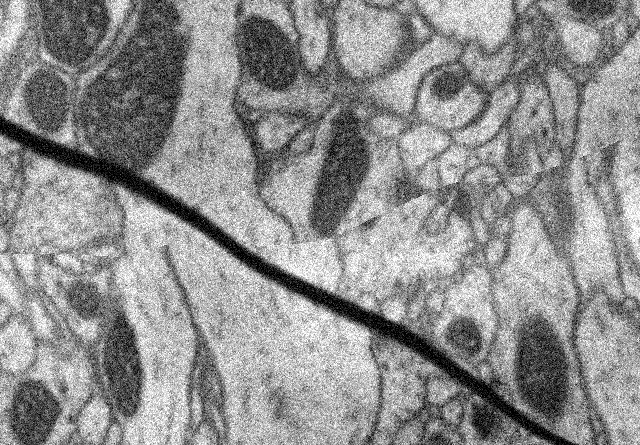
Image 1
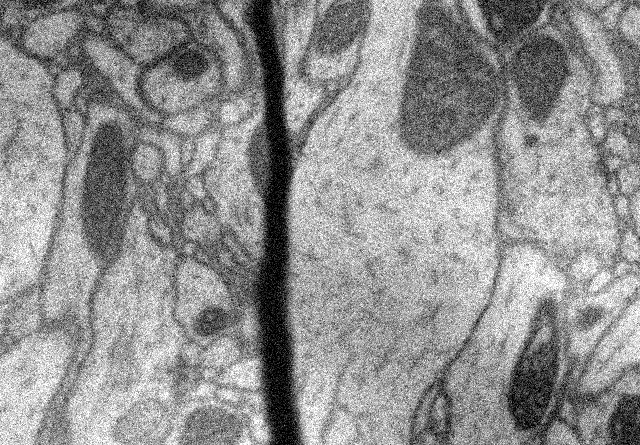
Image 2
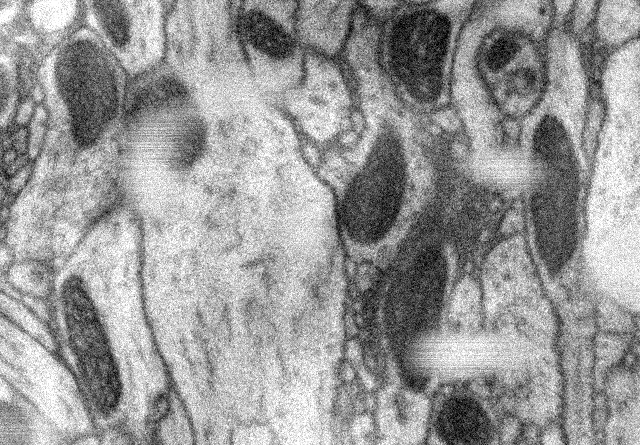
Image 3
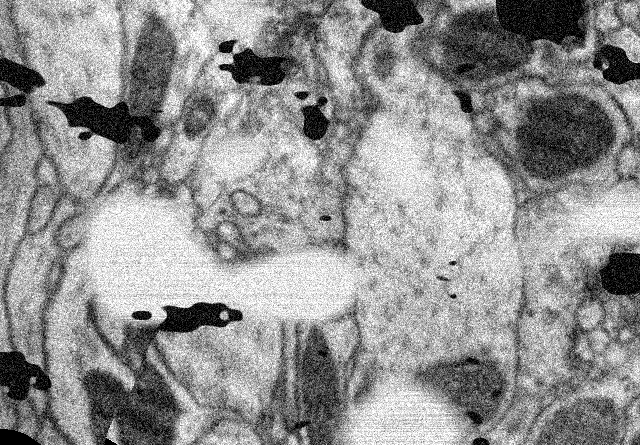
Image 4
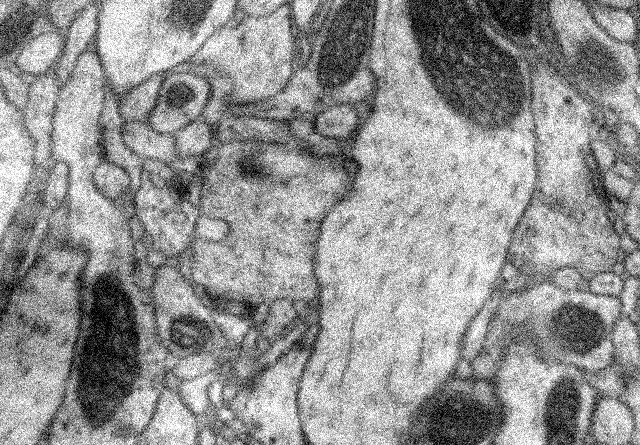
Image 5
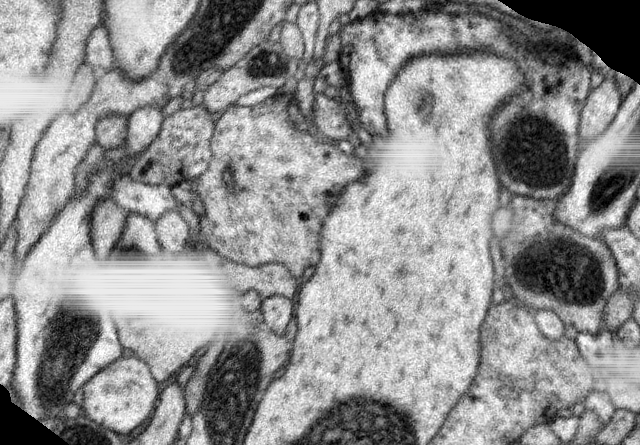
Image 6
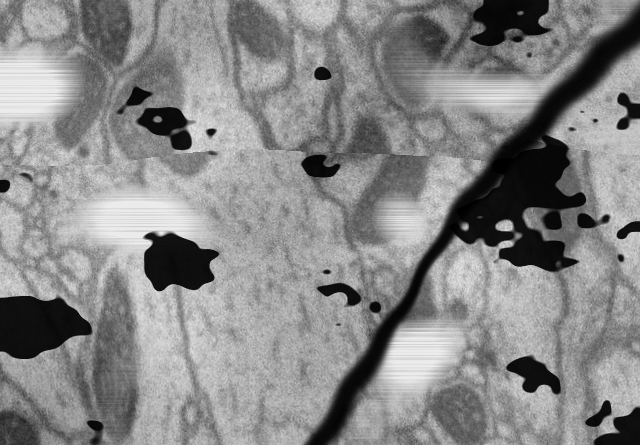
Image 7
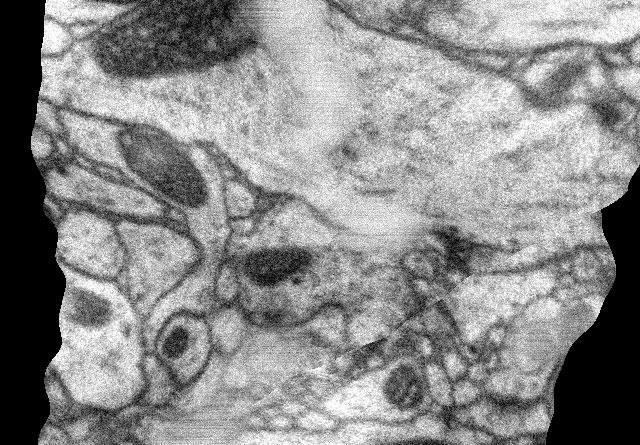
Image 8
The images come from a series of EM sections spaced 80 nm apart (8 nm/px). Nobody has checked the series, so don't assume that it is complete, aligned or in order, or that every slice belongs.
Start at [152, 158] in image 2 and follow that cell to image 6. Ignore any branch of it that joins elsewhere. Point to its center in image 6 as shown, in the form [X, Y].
[111, 130]

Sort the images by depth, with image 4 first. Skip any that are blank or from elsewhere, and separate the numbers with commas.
4, 6, 5, 8, 1, 2, 7, 3

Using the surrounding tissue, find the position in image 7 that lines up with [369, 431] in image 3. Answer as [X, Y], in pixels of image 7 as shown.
[373, 409]

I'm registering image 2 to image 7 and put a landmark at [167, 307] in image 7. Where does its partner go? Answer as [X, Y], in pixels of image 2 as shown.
[496, 305]

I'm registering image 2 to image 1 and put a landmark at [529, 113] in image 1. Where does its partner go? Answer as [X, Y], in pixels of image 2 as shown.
[104, 96]

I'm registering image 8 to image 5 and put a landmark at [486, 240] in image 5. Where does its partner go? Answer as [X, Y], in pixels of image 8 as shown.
[367, 53]

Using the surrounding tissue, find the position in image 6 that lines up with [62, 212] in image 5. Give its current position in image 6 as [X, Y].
[98, 79]

